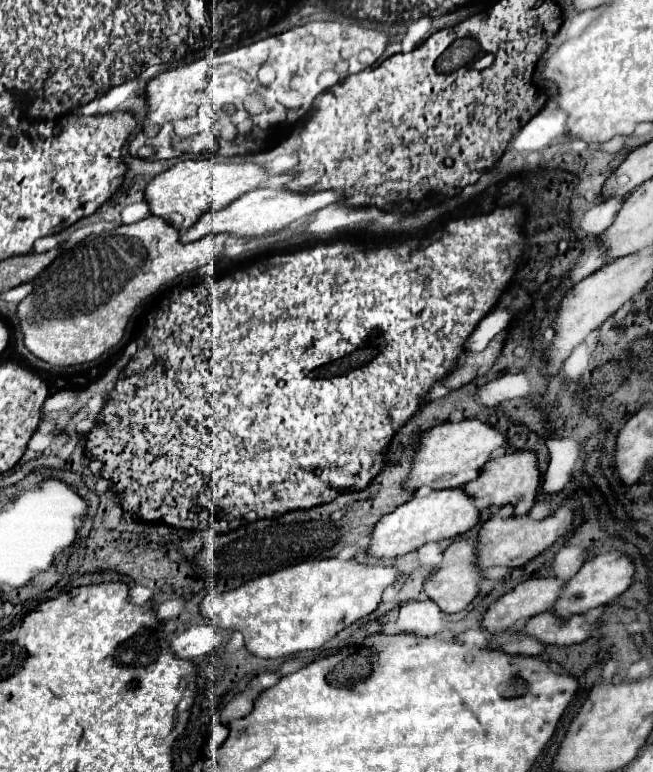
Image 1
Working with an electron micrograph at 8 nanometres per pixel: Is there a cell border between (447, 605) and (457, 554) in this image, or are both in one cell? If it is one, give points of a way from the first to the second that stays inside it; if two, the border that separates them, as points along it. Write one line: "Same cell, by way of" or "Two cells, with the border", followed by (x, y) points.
Same cell, by way of (456, 580)

